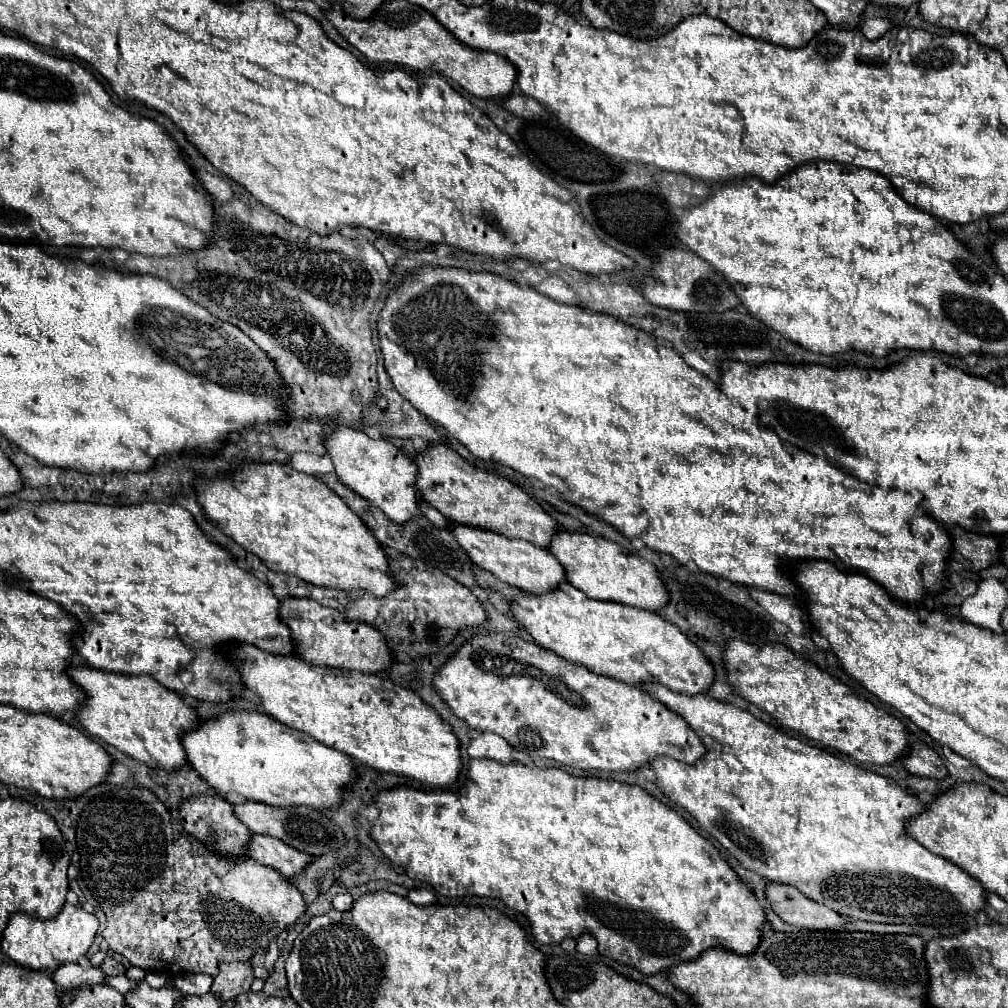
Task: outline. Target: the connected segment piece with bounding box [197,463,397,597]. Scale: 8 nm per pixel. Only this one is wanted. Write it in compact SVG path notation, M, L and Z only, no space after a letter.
M261 463L245 465L229 477L215 477L209 481L197 483L199 503L203 505L207 517L217 523L217 527L243 545L249 553L255 553L263 563L287 575L295 575L317 587L333 587L341 591L367 591L375 597L385 597L391 589L397 587L389 559L375 539L373 531L335 495L323 481L313 475L295 471L291 465L281 463Z

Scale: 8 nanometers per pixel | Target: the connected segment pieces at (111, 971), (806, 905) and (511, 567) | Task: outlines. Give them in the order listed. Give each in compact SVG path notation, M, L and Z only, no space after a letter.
M111 955L103 961L101 969L103 969L107 975L123 975L123 973L125 973L125 965L123 965L123 963L119 963L117 959L113 959Z
M767 883L767 899L773 911L787 923L811 929L811 931L841 931L849 917L831 911L823 903L815 903L807 899L799 889L779 883Z
M455 525L453 535L461 543L461 547L469 553L475 565L491 571L495 577L499 577L501 581L513 587L519 587L521 591L541 595L541 593L553 591L559 583L567 581L565 567L551 553L547 553L545 547L537 547L521 539L507 539L493 531L479 529L479 527L467 527L467 525Z

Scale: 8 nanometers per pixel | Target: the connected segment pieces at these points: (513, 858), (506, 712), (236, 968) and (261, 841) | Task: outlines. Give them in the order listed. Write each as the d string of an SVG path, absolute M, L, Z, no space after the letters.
M471 759L469 764L469 781L459 791L417 791L411 787L395 787L381 791L375 797L375 805L379 807L379 819L373 823L373 837L379 843L383 855L401 867L411 879L425 881L433 885L433 889L445 897L465 897L479 895L491 897L505 903L509 909L525 913L531 933L537 943L559 945L565 937L581 937L583 933L591 933L599 943L599 953L629 965L645 975L661 973L663 969L697 959L703 951L721 947L733 951L737 955L751 955L757 951L761 943L761 929L767 925L765 909L755 899L755 893L739 879L733 867L721 857L719 849L705 837L701 837L677 811L669 809L665 803L651 797L645 789L637 785L625 785L611 779L595 779L595 777L573 777L563 769L529 769L519 763L503 765L497 761Z
M489 633L473 637L459 647L445 667L439 669L435 675L435 689L469 727L497 733L533 759L543 757L575 769L633 773L649 767L649 763L661 755L693 765L707 753L703 741L691 731L685 719L669 711L669 707L655 697L643 693L639 687L625 685L611 677L597 675L583 665L569 663L553 651L541 649L519 635Z
M231 961L219 963L219 975L213 979L211 985L211 995L215 995L217 999L223 999L223 1003L231 1001L233 997L237 997L239 993L249 991L251 983L253 983L255 975L253 975L253 961Z
M253 835L251 843L247 845L247 855L261 865L273 867L275 871L289 879L299 875L313 861L309 853L295 851L283 841L267 835Z

